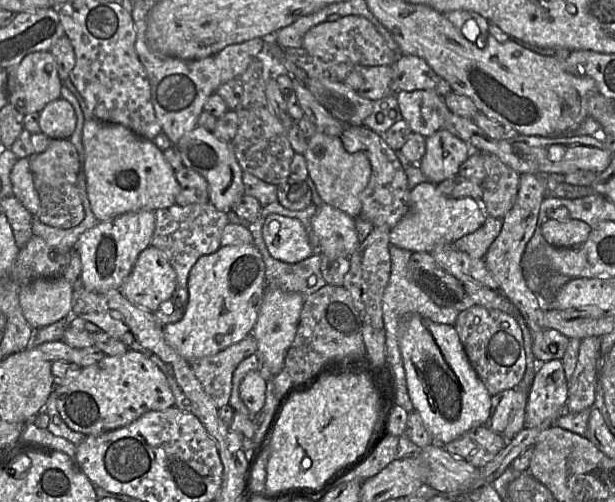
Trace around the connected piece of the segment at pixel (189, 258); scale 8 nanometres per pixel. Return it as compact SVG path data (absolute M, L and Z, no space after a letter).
M210 202L186 206L174 204L154 213L155 229L150 245L165 255L176 273L174 294L154 312L156 320L165 326L179 322L183 318L188 303L189 273L200 257L212 254L222 246L222 233L230 222L227 214L218 211Z

